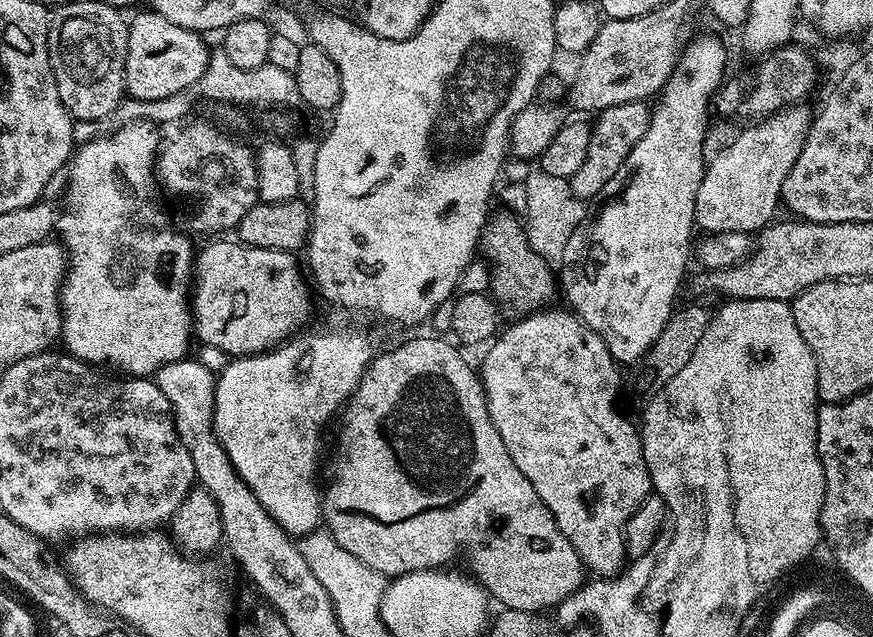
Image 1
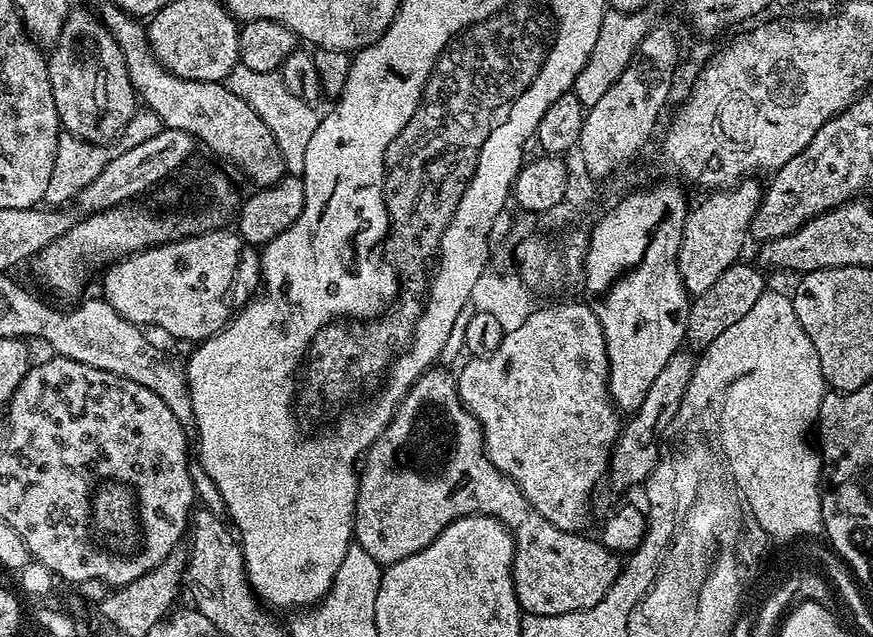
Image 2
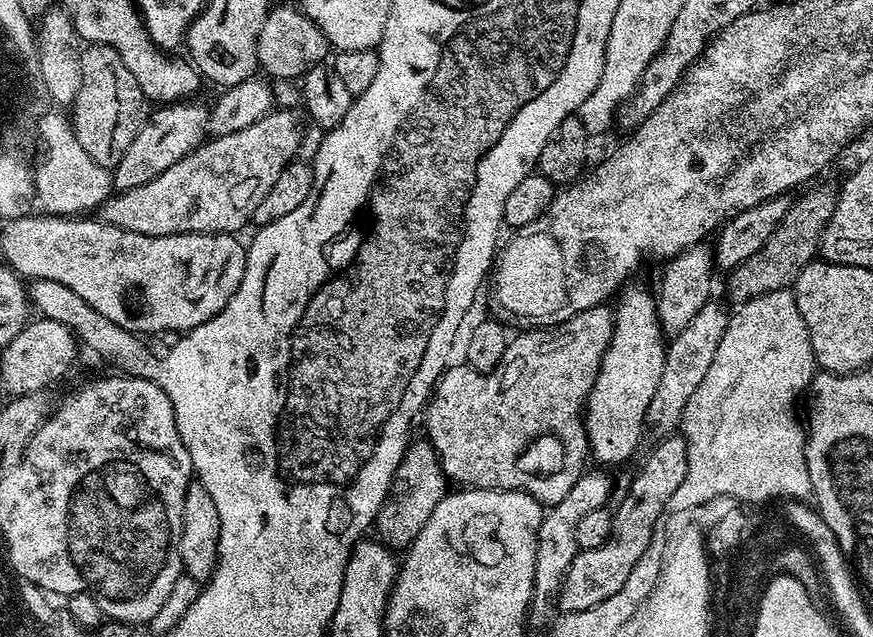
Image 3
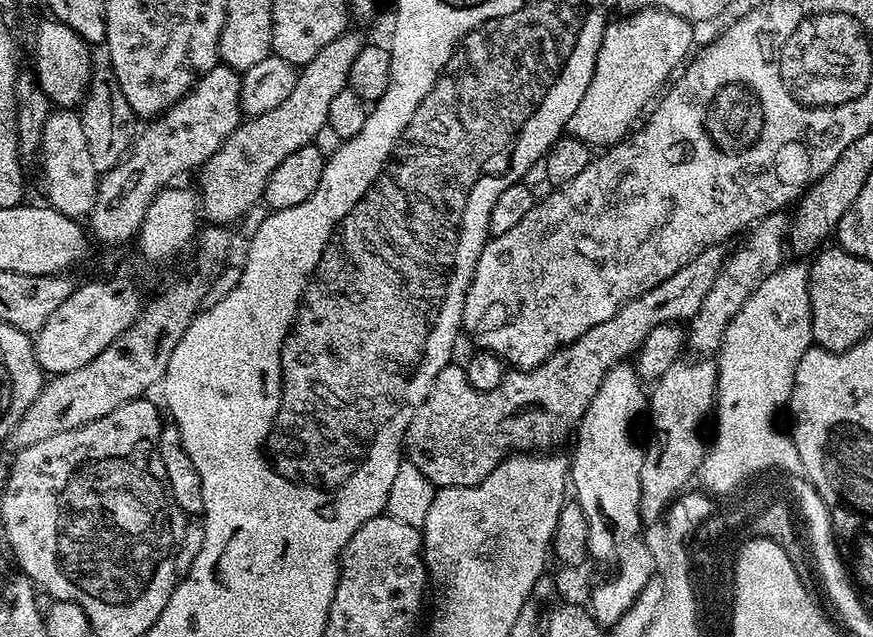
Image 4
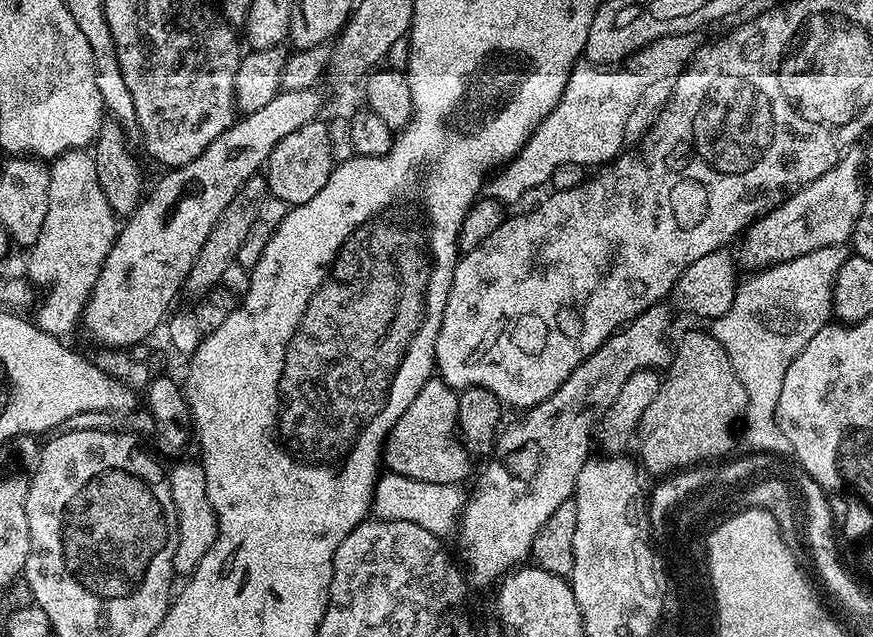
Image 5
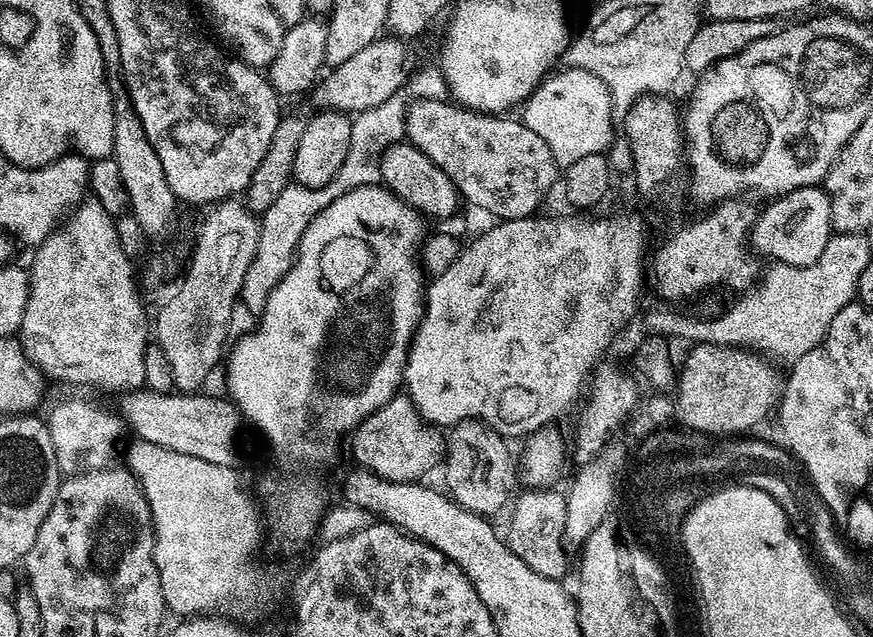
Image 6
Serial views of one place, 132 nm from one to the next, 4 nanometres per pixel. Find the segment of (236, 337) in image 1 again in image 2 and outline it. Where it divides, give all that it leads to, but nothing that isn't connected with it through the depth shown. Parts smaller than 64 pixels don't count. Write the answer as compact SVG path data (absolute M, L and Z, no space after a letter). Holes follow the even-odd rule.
M232 230L203 232L197 236L171 240L168 244L161 244L159 248L147 248L134 252L131 256L122 256L107 265L102 275L103 299L114 306L114 310L118 310L122 318L145 329L161 328L166 335L173 336L176 340L192 340L191 342L208 340L221 332L232 321L232 317L257 295L262 284L260 252Z

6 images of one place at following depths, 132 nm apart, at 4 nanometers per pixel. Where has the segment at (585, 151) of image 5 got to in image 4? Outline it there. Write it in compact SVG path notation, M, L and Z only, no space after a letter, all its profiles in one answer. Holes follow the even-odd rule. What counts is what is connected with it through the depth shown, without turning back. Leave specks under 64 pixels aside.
M644 8L623 18L613 19L604 27L590 86L586 86L582 102L578 102L578 110L570 114L566 129L569 137L589 146L597 144L600 150L617 144L637 127L646 109L693 51L693 25L680 16L663 9Z

